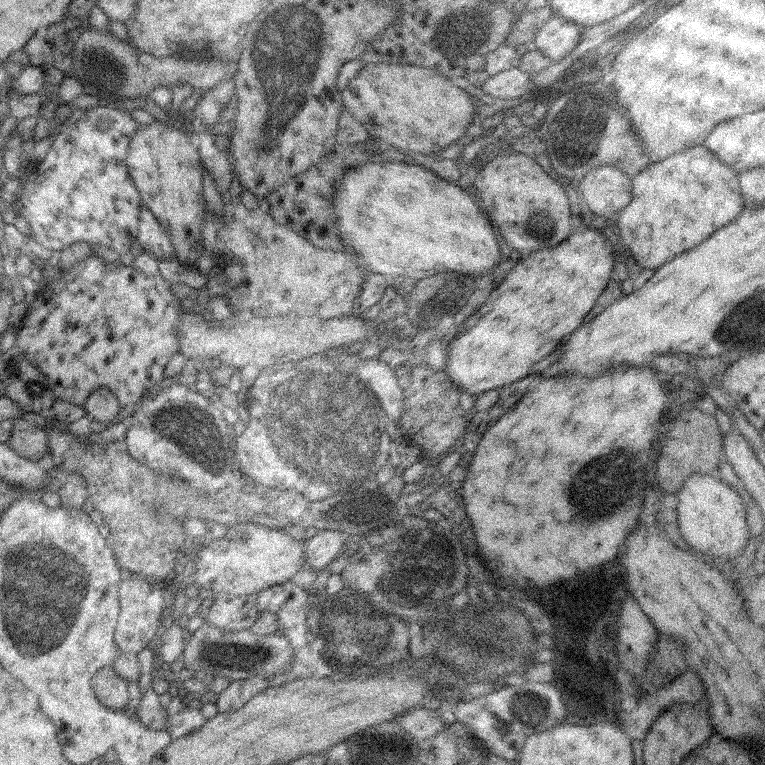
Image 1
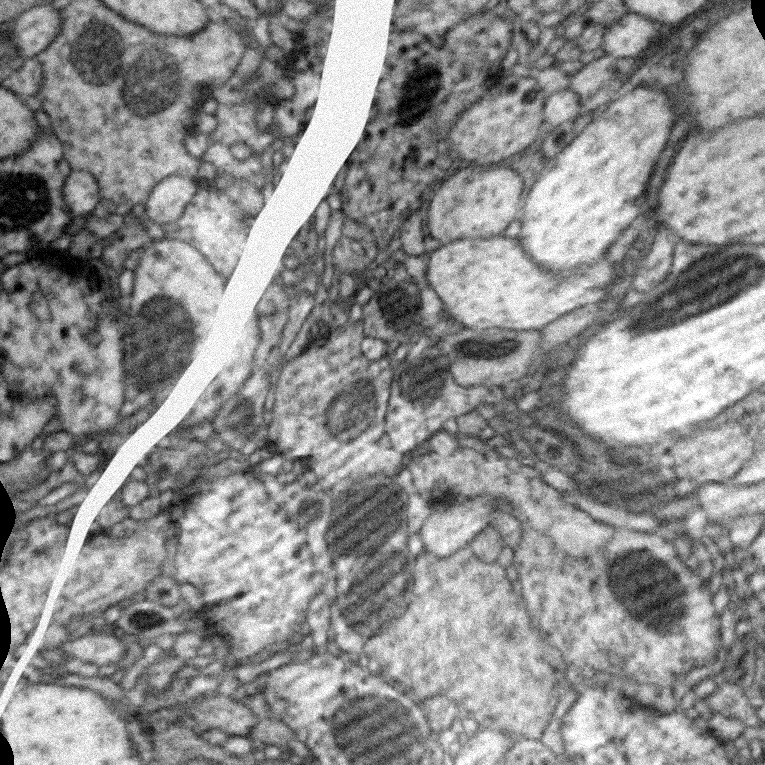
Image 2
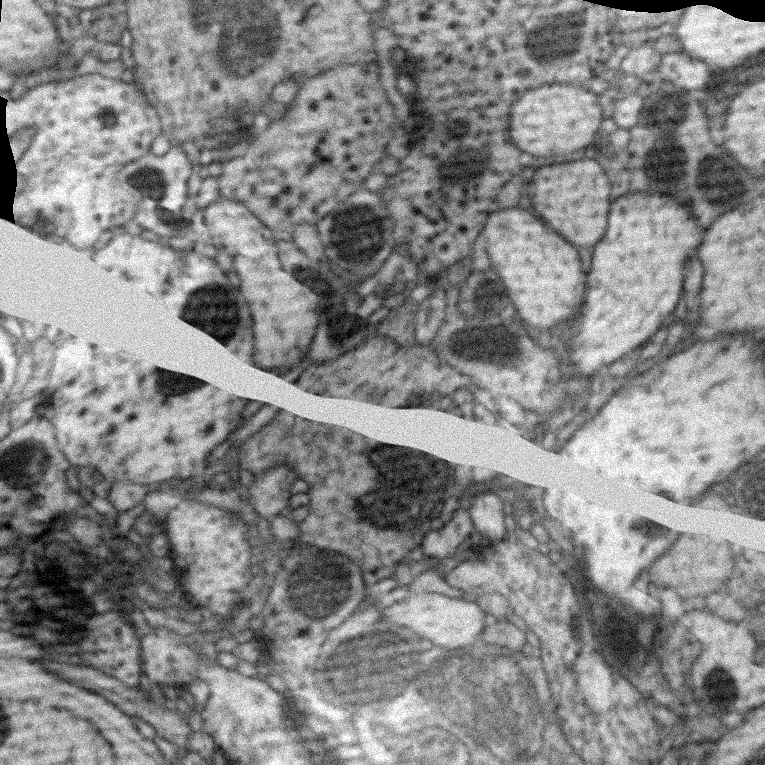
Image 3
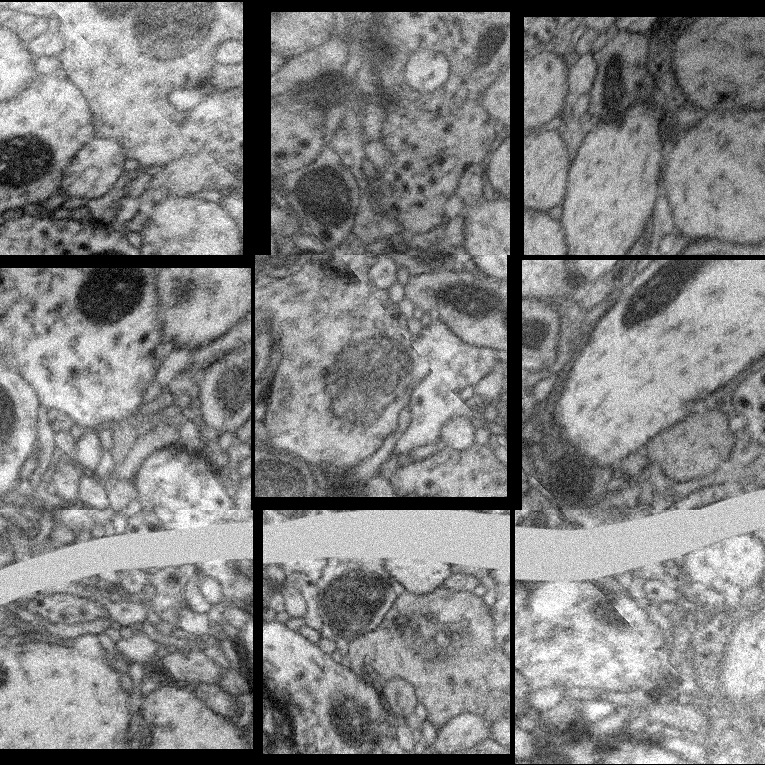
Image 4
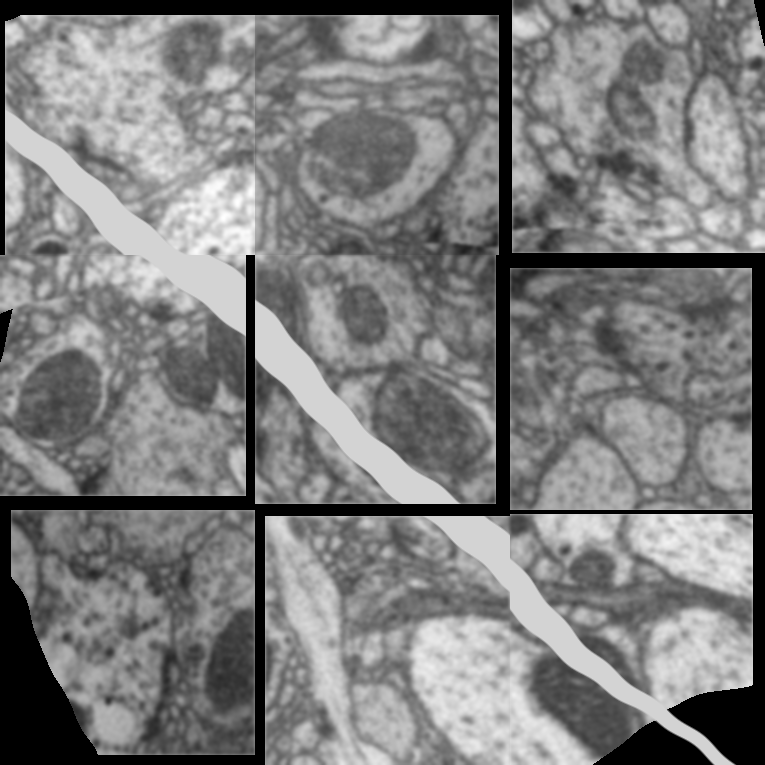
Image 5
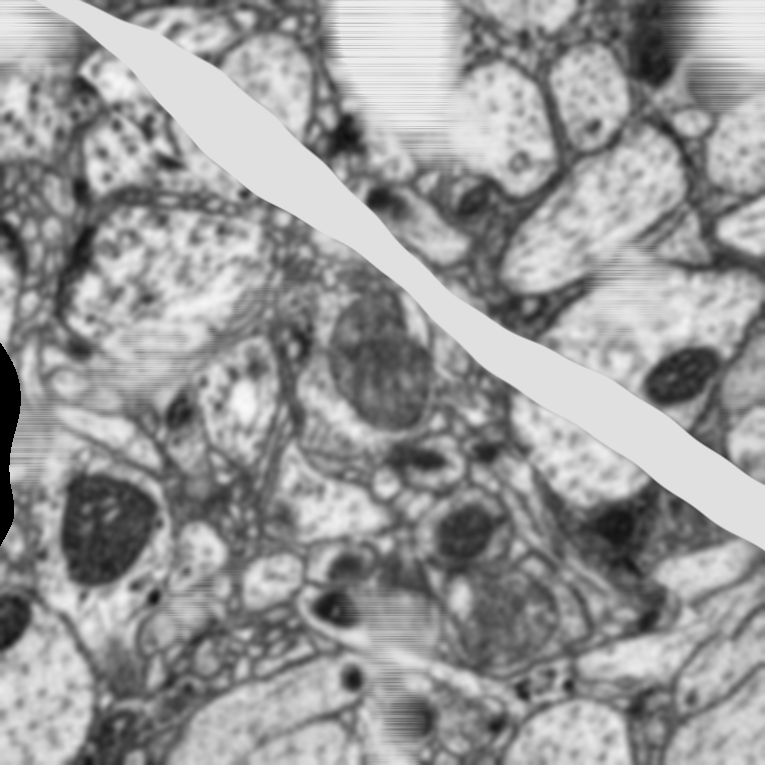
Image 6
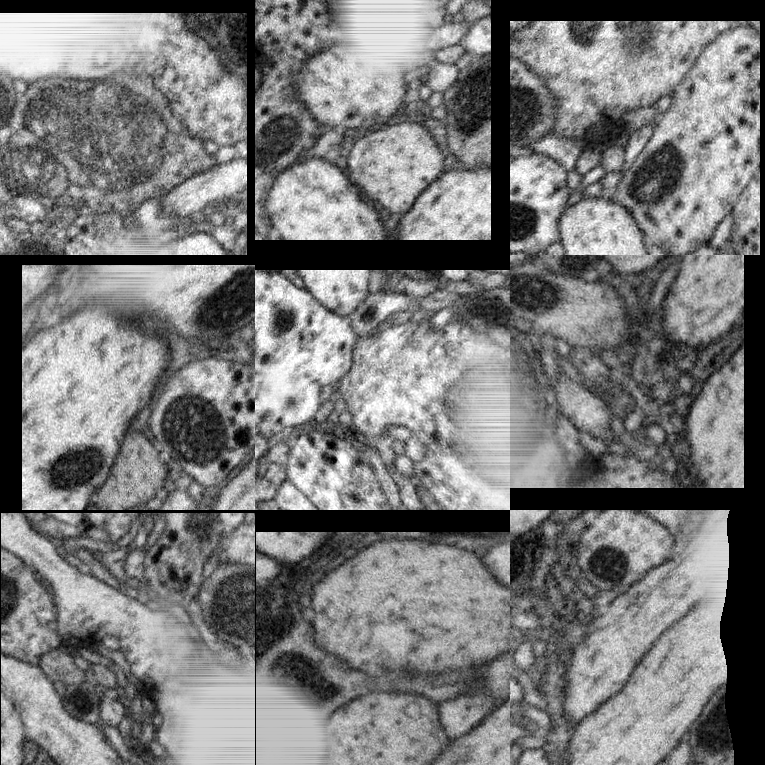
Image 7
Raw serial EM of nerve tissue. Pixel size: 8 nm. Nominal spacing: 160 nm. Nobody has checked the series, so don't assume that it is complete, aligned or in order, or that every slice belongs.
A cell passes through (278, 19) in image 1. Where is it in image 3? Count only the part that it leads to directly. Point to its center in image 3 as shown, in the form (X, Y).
(297, 172)

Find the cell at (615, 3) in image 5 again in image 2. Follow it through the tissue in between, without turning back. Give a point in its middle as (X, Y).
(27, 81)

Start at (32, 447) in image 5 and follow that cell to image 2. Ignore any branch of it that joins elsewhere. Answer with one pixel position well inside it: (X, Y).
(480, 755)

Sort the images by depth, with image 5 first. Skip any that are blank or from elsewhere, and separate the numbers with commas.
5, 2, 4, 3, 7, 6, 1

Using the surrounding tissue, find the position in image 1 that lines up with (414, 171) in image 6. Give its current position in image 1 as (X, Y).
(352, 291)

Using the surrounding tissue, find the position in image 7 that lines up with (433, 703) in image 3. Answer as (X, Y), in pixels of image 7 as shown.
(35, 132)

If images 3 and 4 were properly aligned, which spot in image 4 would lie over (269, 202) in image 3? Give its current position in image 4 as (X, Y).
(221, 179)

